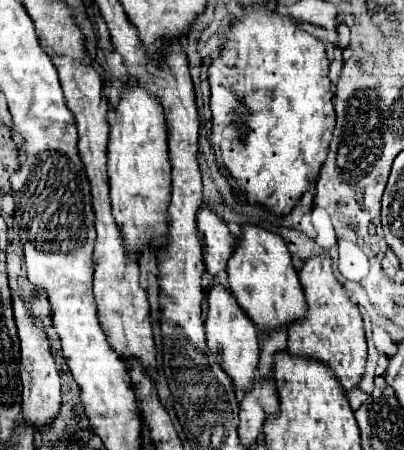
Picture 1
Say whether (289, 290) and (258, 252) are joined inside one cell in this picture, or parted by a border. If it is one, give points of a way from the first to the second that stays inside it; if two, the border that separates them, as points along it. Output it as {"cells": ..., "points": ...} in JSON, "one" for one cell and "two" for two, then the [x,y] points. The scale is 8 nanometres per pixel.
{"cells":"one","points":[[284,284],[274,268]]}

